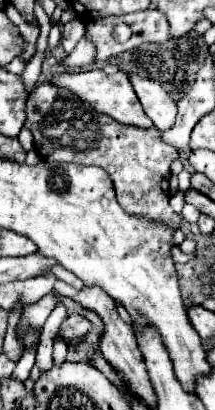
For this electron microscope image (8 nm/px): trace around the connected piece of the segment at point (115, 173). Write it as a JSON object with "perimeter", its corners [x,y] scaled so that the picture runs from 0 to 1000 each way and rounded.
{"perimeter":[[[177,205],[130,234],[121,254],[121,302],[158,327],[158,366],[214,395],[344,395],[484,410],[540,463],[549,498],[642,532],[688,532],[726,546],[772,546],[781,556],[837,556],[837,522],[819,522],[781,498],[781,439],[791,400],[837,385],[828,366],[763,351],[726,312],[660,317],[623,307],[567,307],[540,293],[447,273],[419,254],[363,244],[326,220],[270,215],[251,205]]]}

